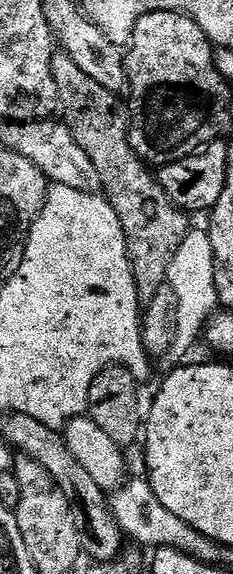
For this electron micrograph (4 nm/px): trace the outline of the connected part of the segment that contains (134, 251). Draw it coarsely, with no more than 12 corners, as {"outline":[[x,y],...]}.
{"outline":[[54,53],[54,107],[119,216],[147,304],[191,229],[116,93]]}

